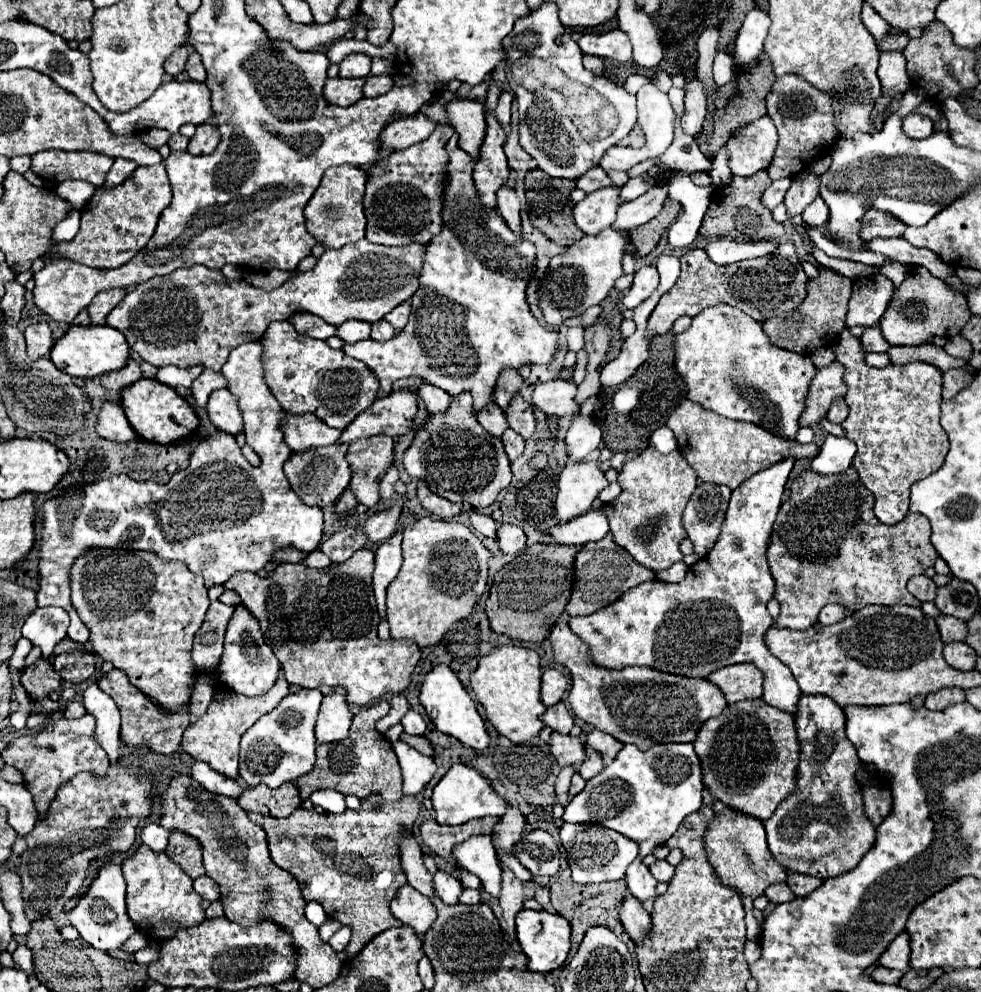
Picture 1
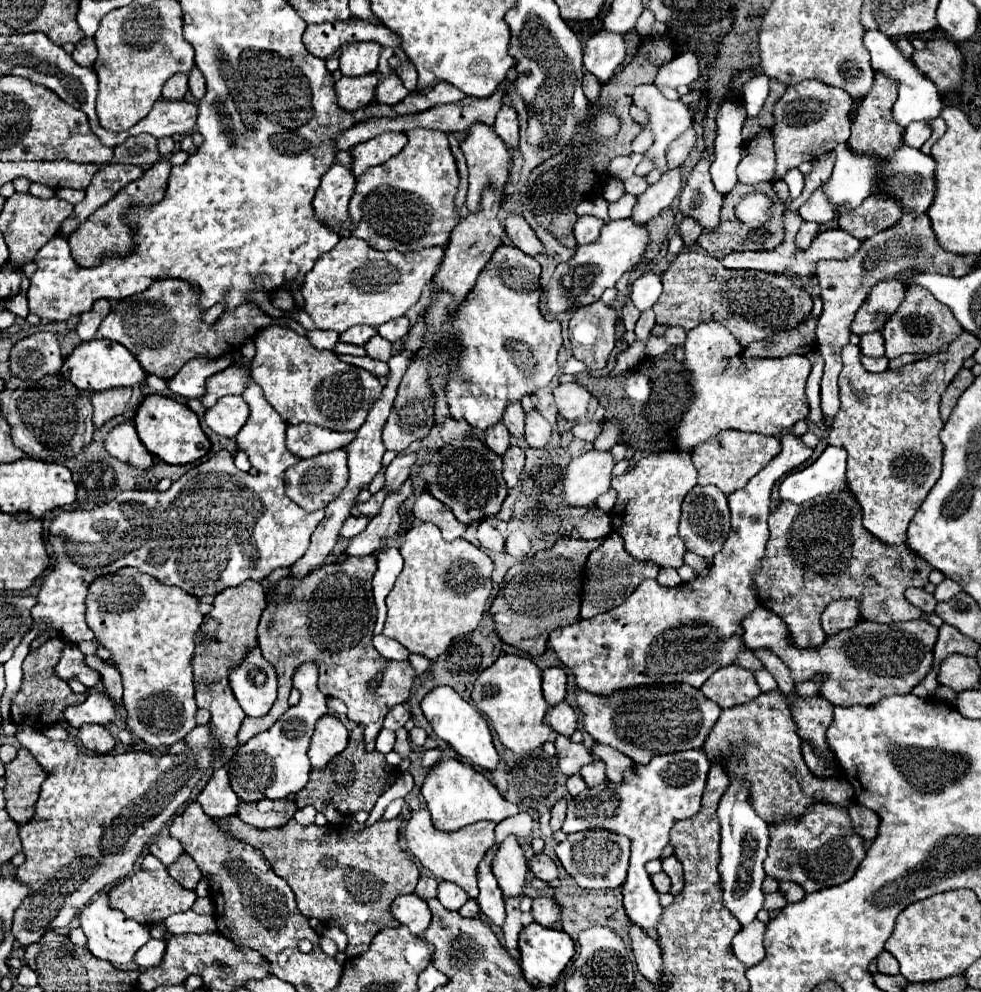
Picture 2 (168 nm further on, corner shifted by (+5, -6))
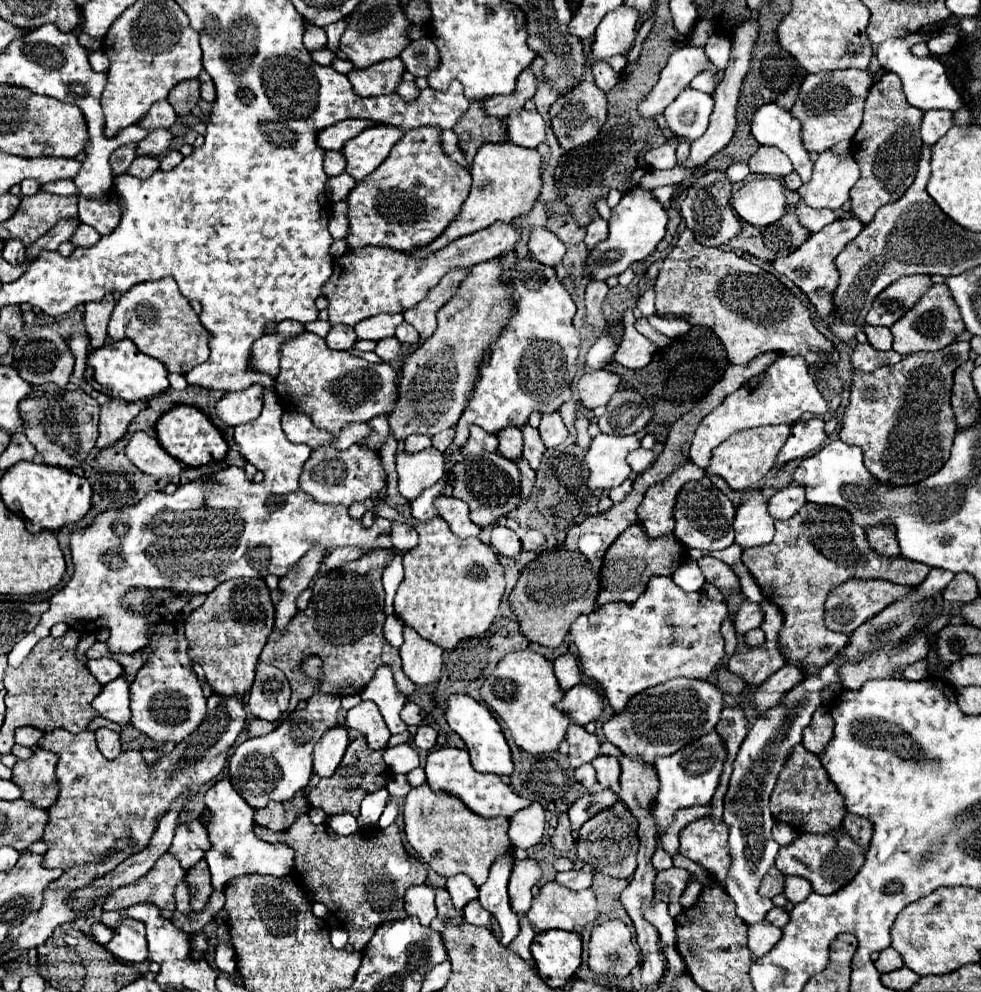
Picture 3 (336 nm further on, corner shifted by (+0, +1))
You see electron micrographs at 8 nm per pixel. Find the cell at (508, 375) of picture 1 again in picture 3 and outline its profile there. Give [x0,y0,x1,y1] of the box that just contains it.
[521,423,545,469]

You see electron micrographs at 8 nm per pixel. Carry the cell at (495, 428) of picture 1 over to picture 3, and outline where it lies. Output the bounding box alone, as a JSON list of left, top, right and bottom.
[497,427,523,461]

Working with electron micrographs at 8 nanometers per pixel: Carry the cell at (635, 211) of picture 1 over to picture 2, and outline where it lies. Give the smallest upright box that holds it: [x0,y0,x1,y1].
[632,166,684,224]

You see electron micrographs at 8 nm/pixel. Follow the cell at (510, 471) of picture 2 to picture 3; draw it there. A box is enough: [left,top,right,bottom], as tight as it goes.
[517,457,535,501]

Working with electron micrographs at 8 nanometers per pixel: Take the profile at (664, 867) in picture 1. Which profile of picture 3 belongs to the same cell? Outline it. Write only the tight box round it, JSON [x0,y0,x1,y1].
[655,867,691,903]

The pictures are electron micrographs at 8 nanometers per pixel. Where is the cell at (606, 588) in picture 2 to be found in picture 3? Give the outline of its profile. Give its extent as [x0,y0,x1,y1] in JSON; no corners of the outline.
[597,525,687,605]

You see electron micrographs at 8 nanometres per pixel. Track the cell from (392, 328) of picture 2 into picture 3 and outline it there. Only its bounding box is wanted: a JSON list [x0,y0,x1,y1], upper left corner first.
[395,323,419,345]

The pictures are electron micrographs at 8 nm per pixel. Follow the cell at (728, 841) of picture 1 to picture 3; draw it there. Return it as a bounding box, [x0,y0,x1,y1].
[759,867,785,899]

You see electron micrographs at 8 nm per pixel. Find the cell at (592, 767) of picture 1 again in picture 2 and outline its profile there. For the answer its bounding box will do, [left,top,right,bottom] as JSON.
[580,760,606,786]

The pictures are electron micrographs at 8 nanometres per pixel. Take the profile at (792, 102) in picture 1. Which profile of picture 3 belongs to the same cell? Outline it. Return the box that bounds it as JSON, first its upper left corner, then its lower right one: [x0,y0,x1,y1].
[791,69,873,153]

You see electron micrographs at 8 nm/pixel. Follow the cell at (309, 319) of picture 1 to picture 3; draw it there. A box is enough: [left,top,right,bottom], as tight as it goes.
[325,325,357,351]

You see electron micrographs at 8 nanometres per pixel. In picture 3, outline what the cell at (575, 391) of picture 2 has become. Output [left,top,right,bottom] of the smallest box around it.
[577,369,619,409]

